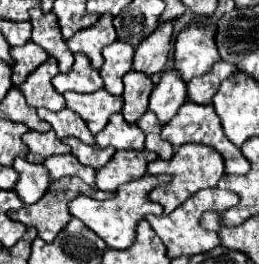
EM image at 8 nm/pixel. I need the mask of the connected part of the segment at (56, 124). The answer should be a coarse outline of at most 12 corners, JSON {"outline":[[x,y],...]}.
{"outline":[[64,108],[50,112],[38,110],[58,138],[76,136],[84,144],[94,144],[86,122]]}

